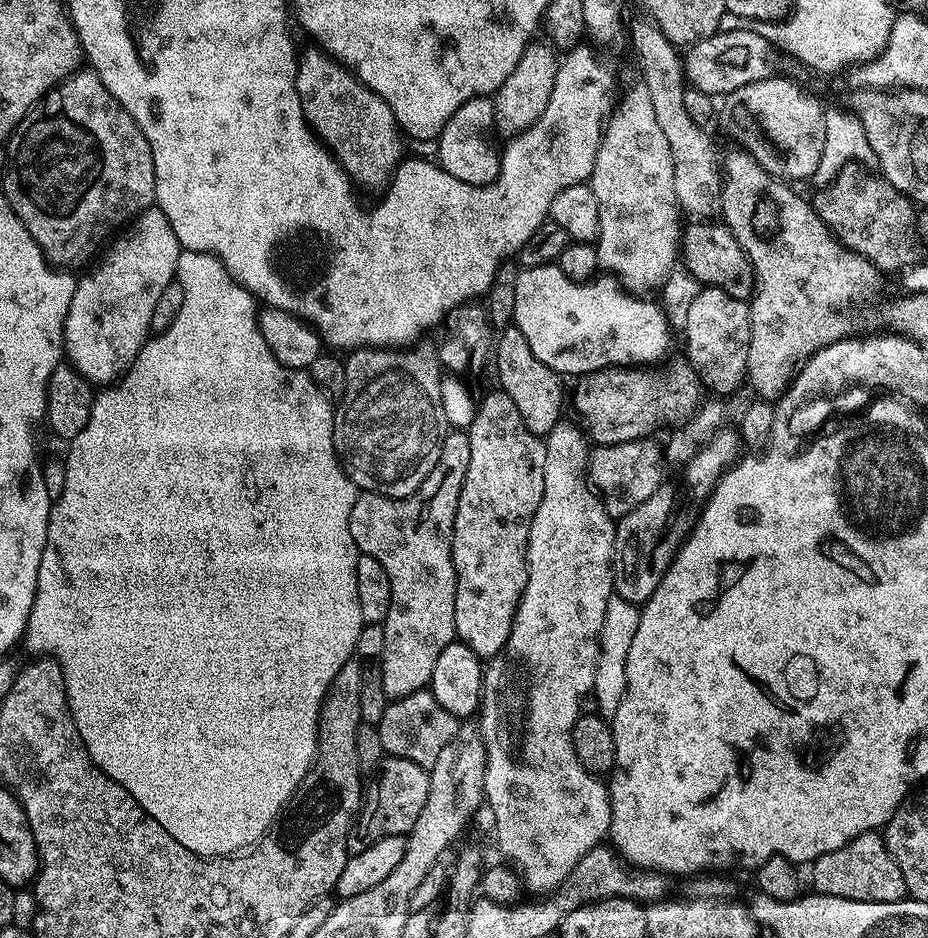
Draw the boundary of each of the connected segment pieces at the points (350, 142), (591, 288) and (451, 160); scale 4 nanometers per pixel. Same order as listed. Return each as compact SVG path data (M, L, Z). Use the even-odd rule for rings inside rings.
M311 46L299 53L296 89L309 128L340 162L353 185L387 189L405 159L405 137L390 106L338 60Z
M555 263L539 264L533 268L520 268L516 274L516 285L514 286L514 314L512 315L514 327L520 331L522 338L526 338L526 342L530 346L530 350L534 354L534 358L538 358L538 362L542 362L546 366L550 366L550 370L559 372L561 377L579 378L587 376L589 372L601 372L603 368L615 368L617 366L646 366L658 356L662 355L668 346L668 332L670 332L669 319L666 317L665 309L662 310L656 304L651 304L651 299L639 298L629 294L620 287L619 283L611 275L604 274L599 278L593 278L586 284L575 284L570 278L566 278L566 274L562 274L562 270Z
M475 96L468 99L450 116L436 139L436 158L441 168L453 174L464 184L484 185L495 183L500 172L499 153L490 148L494 132L495 108L491 97Z

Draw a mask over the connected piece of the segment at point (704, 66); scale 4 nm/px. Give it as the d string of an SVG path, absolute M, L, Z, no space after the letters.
M751 27L718 30L712 36L697 40L683 53L683 77L691 87L702 90L706 95L723 98L750 82L766 80L773 75L774 68L768 61L768 52L768 40L759 36Z

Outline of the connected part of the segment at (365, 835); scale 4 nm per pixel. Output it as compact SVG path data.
M385 755L380 760L374 772L376 777L369 784L367 781L358 815L348 828L346 846L349 853L366 850L366 846L374 846L374 842L382 838L407 837L414 822L418 822L418 814L422 814L422 806L426 806L426 794L430 790L428 773L429 769L406 758Z

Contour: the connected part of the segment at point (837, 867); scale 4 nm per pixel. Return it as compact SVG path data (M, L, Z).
M879 831L863 832L861 836L856 836L846 846L822 854L811 865L811 868L812 884L816 887L813 889L821 896L837 896L838 898L857 900L858 902L898 902L905 899L908 891L906 882L902 878L902 870L898 870L894 858L884 845L884 837Z

